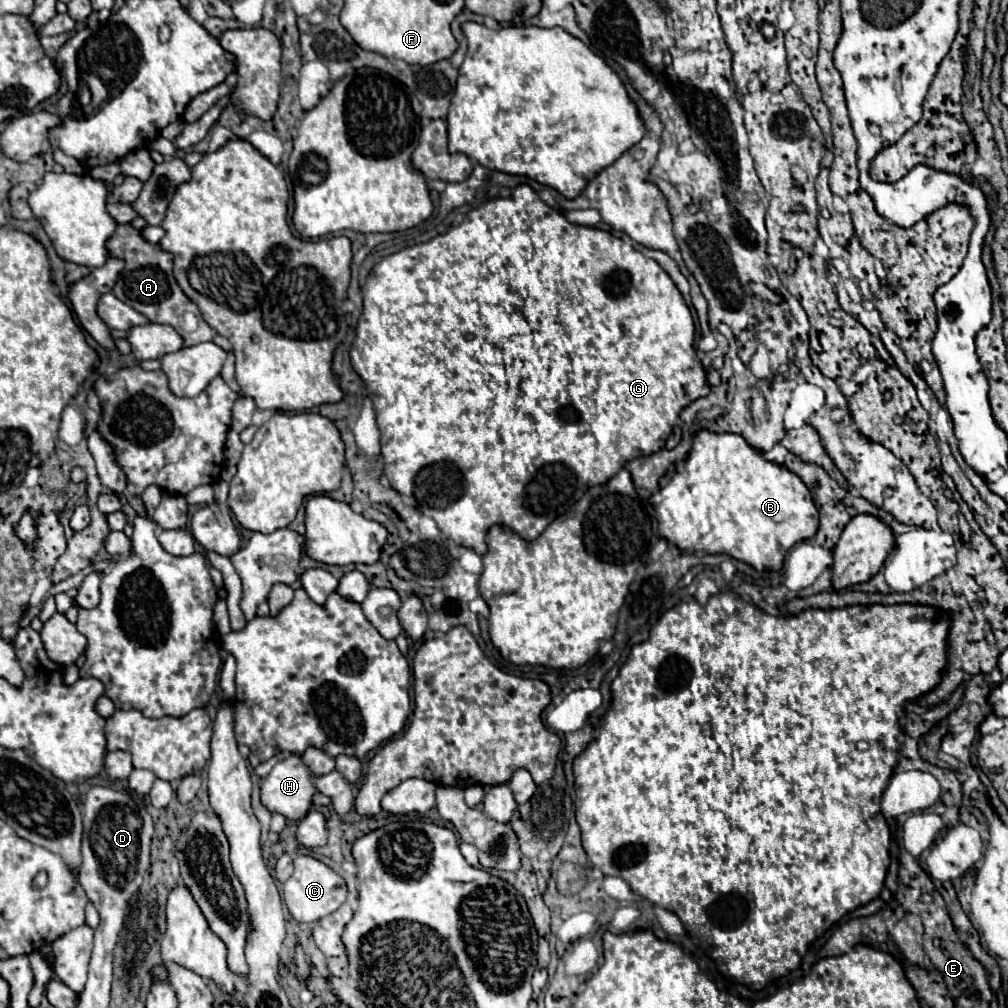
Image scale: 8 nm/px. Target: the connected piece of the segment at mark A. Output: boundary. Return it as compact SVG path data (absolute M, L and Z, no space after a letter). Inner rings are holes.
M117 225L113 237L109 237L105 247L107 247L107 257L117 257L117 259L125 261L125 267L119 273L117 283L113 287L113 295L117 299L121 299L121 301L125 301L125 305L137 309L151 323L171 325L173 329L177 329L177 333L183 337L185 347L193 347L197 343L211 341L215 337L215 331L203 321L197 305L191 303L185 297L185 293L179 289L179 285L173 277L173 255L171 253L161 251L159 245L145 241L143 235L137 229L133 229L133 225ZM185 313L187 313L187 325L191 325L187 331L185 331L185 327L181 327Z

